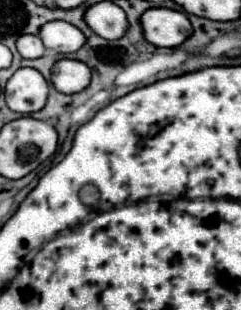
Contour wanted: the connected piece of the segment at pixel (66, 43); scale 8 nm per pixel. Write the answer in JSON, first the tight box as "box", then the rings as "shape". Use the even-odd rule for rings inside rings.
{"box":[39,20,87,54],"shape":[[[63,20],[47,22],[41,28],[39,36],[41,36],[45,48],[51,48],[61,54],[73,54],[87,42],[85,34],[77,26],[71,26],[69,22],[63,22]]]}

